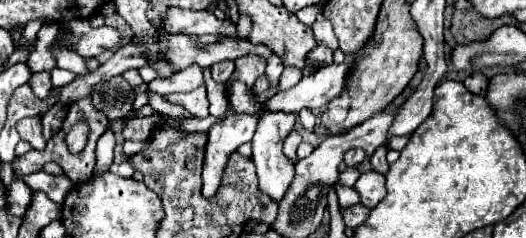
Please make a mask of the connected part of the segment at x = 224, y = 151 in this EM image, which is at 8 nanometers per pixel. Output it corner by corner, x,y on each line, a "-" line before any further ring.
234,114
226,120
220,120
208,130
206,158
202,170
202,192
212,198
220,186
220,178
226,166
228,156
244,142
250,142
258,124
256,114

